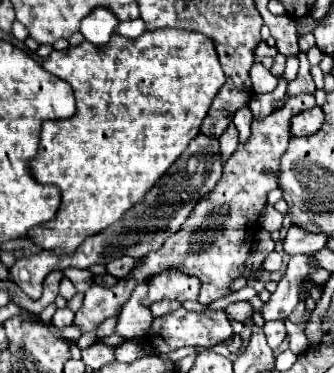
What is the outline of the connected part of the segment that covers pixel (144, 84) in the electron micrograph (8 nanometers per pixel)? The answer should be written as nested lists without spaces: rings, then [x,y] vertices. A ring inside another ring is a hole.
[[[177,28],[145,32],[135,40],[113,34],[105,46],[81,42],[61,52],[53,50],[43,68],[71,84],[77,110],[67,120],[47,120],[42,124],[41,144],[37,156],[29,162],[29,170],[39,184],[53,184],[61,190],[61,206],[53,220],[31,228],[27,238],[39,248],[63,256],[73,254],[87,236],[117,222],[133,204],[143,200],[145,192],[199,134],[211,100],[225,84],[225,74],[207,36]]]

